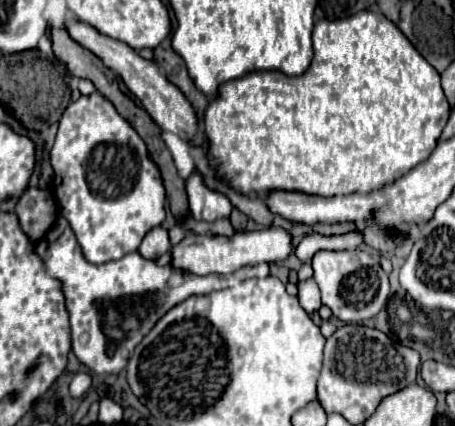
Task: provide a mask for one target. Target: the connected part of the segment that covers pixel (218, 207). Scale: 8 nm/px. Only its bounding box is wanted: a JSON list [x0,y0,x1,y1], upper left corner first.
[187,174,233,222]

